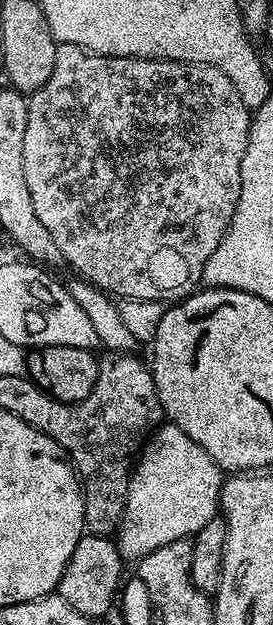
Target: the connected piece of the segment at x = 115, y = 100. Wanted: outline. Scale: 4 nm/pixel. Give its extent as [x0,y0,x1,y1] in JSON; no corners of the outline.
[24,44,252,303]

